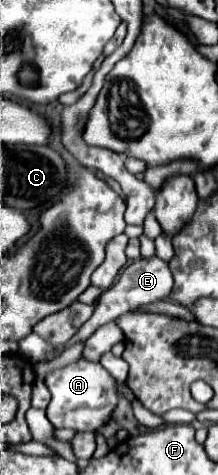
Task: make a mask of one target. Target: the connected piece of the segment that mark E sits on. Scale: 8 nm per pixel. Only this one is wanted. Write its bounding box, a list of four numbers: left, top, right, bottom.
[67,256,173,348]

